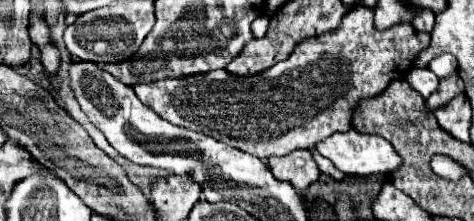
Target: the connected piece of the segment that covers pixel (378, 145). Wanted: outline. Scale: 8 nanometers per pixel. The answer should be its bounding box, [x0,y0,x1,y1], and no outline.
[315,131,401,177]

